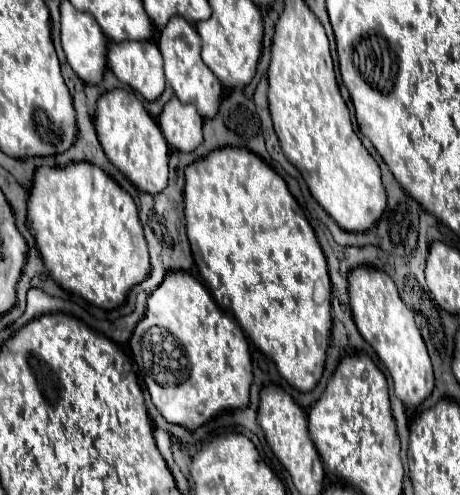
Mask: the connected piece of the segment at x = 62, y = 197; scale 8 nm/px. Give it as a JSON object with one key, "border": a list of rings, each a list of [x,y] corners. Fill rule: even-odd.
{"border":[[[87,161],[69,163],[65,167],[39,167],[35,171],[27,203],[27,225],[51,277],[65,291],[77,293],[101,309],[119,307],[129,289],[141,283],[151,269],[135,201],[103,169],[97,169]]]}

